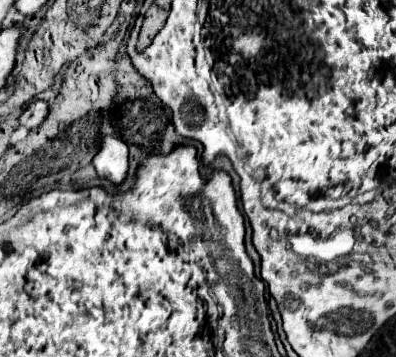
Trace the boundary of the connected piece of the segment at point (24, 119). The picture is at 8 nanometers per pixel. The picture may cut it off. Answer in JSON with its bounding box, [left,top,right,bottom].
[18,101,48,129]

